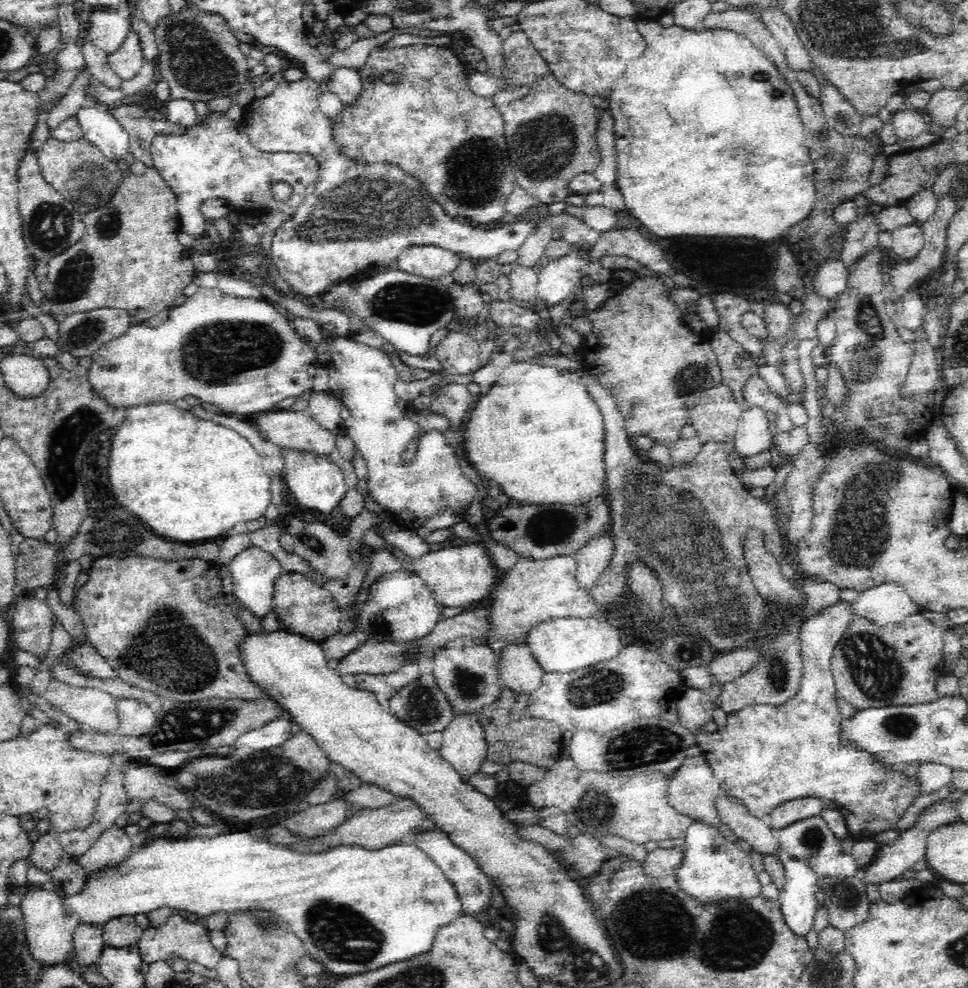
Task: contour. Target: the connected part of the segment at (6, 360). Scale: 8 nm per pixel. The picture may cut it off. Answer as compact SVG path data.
M23 350L6 353L1 360L1 371L6 385L26 397L42 394L51 380L47 360Z

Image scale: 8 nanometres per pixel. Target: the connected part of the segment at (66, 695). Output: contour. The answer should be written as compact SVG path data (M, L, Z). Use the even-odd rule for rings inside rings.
M52 679L44 696L60 712L74 718L82 726L98 731L118 731L116 698L106 692Z

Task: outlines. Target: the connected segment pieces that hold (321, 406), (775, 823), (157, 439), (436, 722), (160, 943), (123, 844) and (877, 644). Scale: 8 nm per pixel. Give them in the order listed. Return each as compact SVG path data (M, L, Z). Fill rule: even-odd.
M310 390L306 413L316 417L323 425L340 432L340 406L341 400L334 396L330 390Z
M814 797L779 802L768 812L768 825L770 829L780 829L798 819L818 815L822 807L820 799Z
M158 399L125 407L122 422L119 422L119 425L113 429L111 443L108 445L110 448L110 452L108 452L108 476L114 498L120 502L121 508L131 512L152 533L167 539L167 541L198 542L200 540L200 542L206 542L210 538L222 539L226 536L226 532L238 522L246 522L246 520L254 520L254 518L262 516L271 502L270 474L266 472L264 457L252 447L248 439L234 428L228 428L228 426L224 426L220 422L214 422L211 418L198 418L194 412L178 408L172 401Z
M434 671L415 675L415 678L404 684L400 690L394 692L394 696L390 697L385 703L385 707L398 720L405 722L408 726L422 734L436 732L436 730L443 731L450 719L456 715L454 705L452 705L447 692L443 690Z
M176 912L164 920L160 926L150 925L146 930L143 930L137 945L142 960L148 963L162 959L167 960L170 954L177 954L184 960L194 961L206 968L214 969L223 953L218 951L216 946L212 944L210 931L210 927L206 924L204 917L196 922L191 922Z
M115 822L106 826L98 838L91 842L89 849L80 856L80 864L89 870L124 858L132 846L132 840L124 830L124 827L118 826Z
M921 613L899 624L884 625L852 617L831 658L838 695L859 709L935 700L939 698L939 676L944 672L944 646L944 630Z

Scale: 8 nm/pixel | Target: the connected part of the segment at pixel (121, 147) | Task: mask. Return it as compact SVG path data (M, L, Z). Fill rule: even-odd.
M85 103L73 117L82 130L83 138L102 149L110 159L122 158L128 151L129 135L104 108Z

